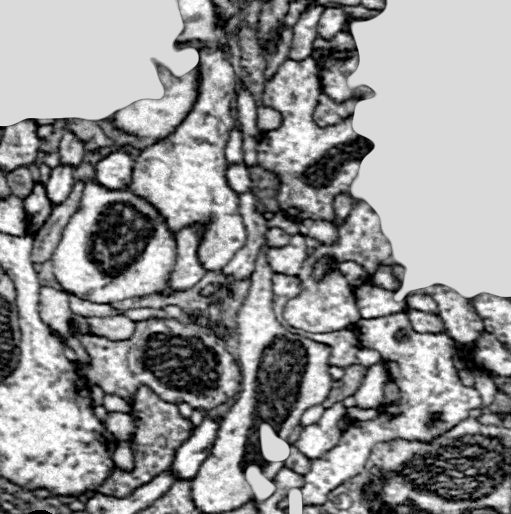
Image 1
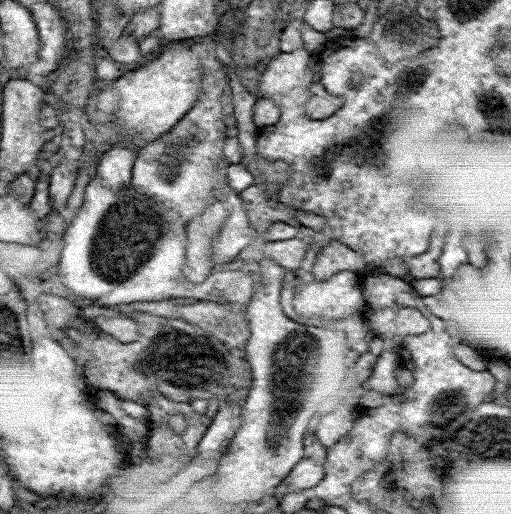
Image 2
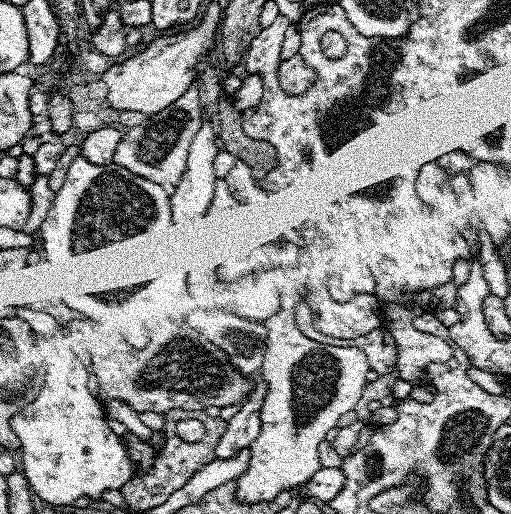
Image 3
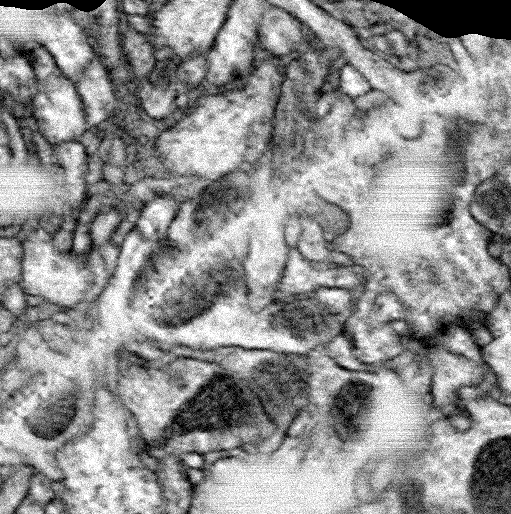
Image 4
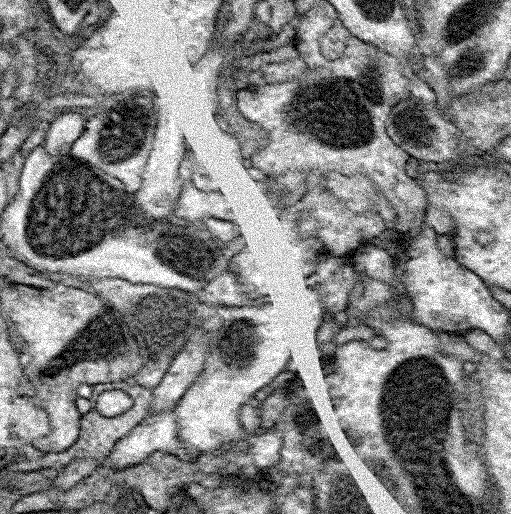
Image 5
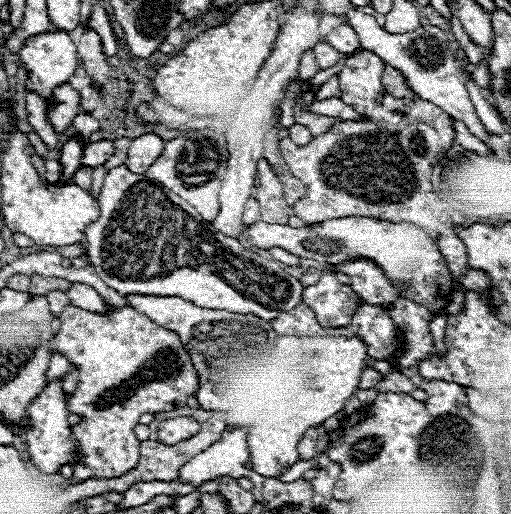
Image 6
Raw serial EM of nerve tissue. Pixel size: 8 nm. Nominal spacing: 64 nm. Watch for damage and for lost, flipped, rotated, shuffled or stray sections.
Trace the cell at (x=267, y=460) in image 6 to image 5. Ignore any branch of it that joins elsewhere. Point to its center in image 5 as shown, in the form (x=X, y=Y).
(x=254, y=348)

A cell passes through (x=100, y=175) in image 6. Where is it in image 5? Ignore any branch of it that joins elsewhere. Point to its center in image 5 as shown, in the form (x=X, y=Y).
(x=12, y=169)

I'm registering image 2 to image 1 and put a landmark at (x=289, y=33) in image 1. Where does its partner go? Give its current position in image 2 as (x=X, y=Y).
(x=281, y=27)

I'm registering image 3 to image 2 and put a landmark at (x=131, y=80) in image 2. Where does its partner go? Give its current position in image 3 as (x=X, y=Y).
(x=118, y=73)

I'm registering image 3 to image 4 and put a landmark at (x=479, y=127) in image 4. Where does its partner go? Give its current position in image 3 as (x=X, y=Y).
(x=404, y=53)

